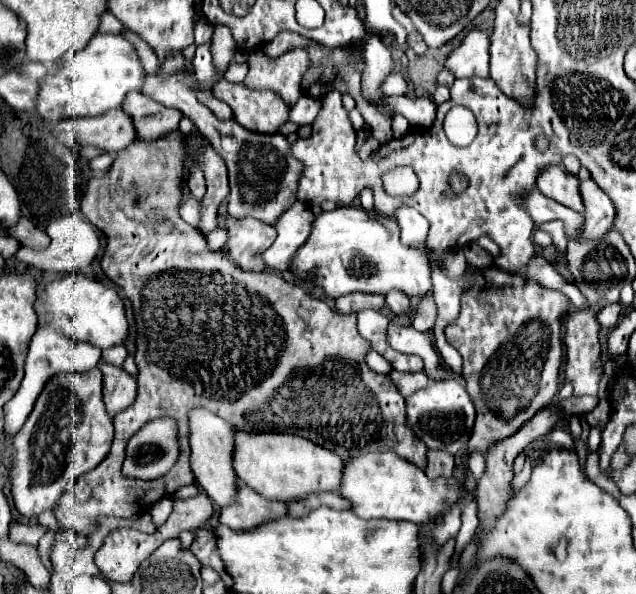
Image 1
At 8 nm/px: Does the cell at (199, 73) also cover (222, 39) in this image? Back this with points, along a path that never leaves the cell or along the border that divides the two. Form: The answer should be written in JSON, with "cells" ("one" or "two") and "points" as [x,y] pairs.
{"cells":"two","points":[[211,41],[212,47],[210,47],[210,49],[213,64],[215,67],[215,72],[217,72],[218,77]]}

